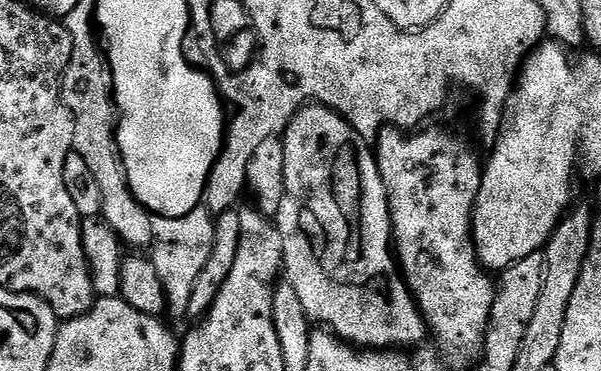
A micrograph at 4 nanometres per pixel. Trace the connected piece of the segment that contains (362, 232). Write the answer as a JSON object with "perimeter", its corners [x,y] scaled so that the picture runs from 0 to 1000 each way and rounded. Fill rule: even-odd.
{"perimeter":[[[507,283],[479,332],[471,358],[473,410],[476,412],[476,456],[473,458],[473,539],[456,598],[469,628],[473,652],[473,728],[476,760],[496,790],[496,811],[502,811],[502,833],[509,833],[514,863],[534,884],[566,906],[576,925],[601,941],[686,941],[714,900],[715,884],[705,865],[705,846],[692,798],[686,792],[679,757],[669,739],[669,722],[656,685],[656,625],[652,620],[652,566],[646,561],[646,501],[632,464],[632,442],[624,404],[609,388],[607,367],[596,361],[559,299],[537,283]]]}

